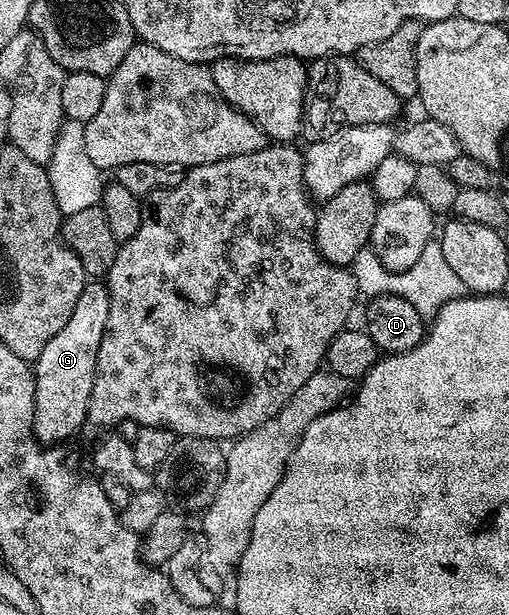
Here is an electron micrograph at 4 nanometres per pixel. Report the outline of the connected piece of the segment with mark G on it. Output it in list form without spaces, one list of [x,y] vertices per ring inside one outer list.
[[[85,283],[83,294],[79,294],[79,299],[75,302],[75,310],[71,310],[71,318],[67,318],[63,330],[59,330],[59,334],[55,334],[55,338],[51,338],[51,342],[43,346],[43,354],[39,354],[39,358],[32,365],[35,382],[33,432],[42,445],[60,445],[68,436],[75,435],[81,427],[86,427],[91,386],[97,377],[95,362],[103,330],[107,330],[109,306],[109,289],[104,283]]]

